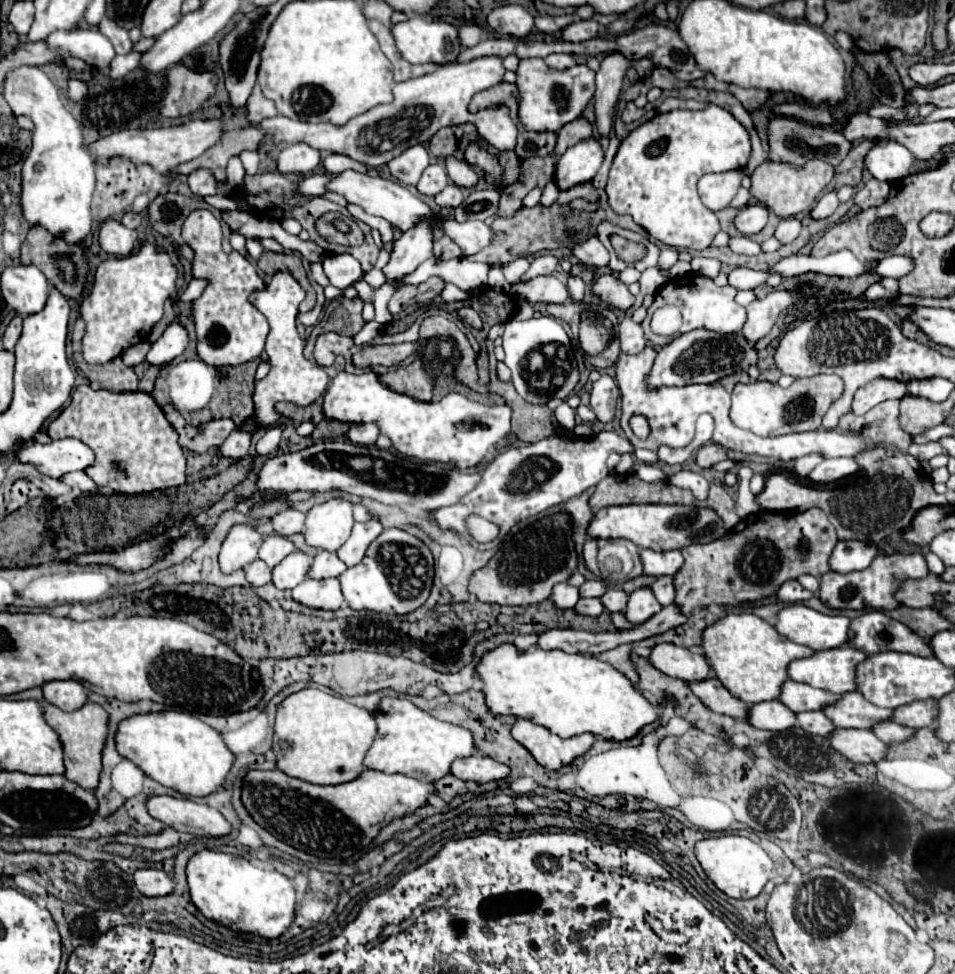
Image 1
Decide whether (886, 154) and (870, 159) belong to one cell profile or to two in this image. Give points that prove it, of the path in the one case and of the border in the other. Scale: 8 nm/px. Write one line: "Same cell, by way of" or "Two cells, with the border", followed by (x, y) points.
Same cell, by way of (879, 157)

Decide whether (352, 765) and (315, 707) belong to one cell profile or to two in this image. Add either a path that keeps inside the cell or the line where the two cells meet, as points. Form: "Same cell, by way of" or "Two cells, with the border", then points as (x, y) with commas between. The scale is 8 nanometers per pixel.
Same cell, by way of (322, 738)

